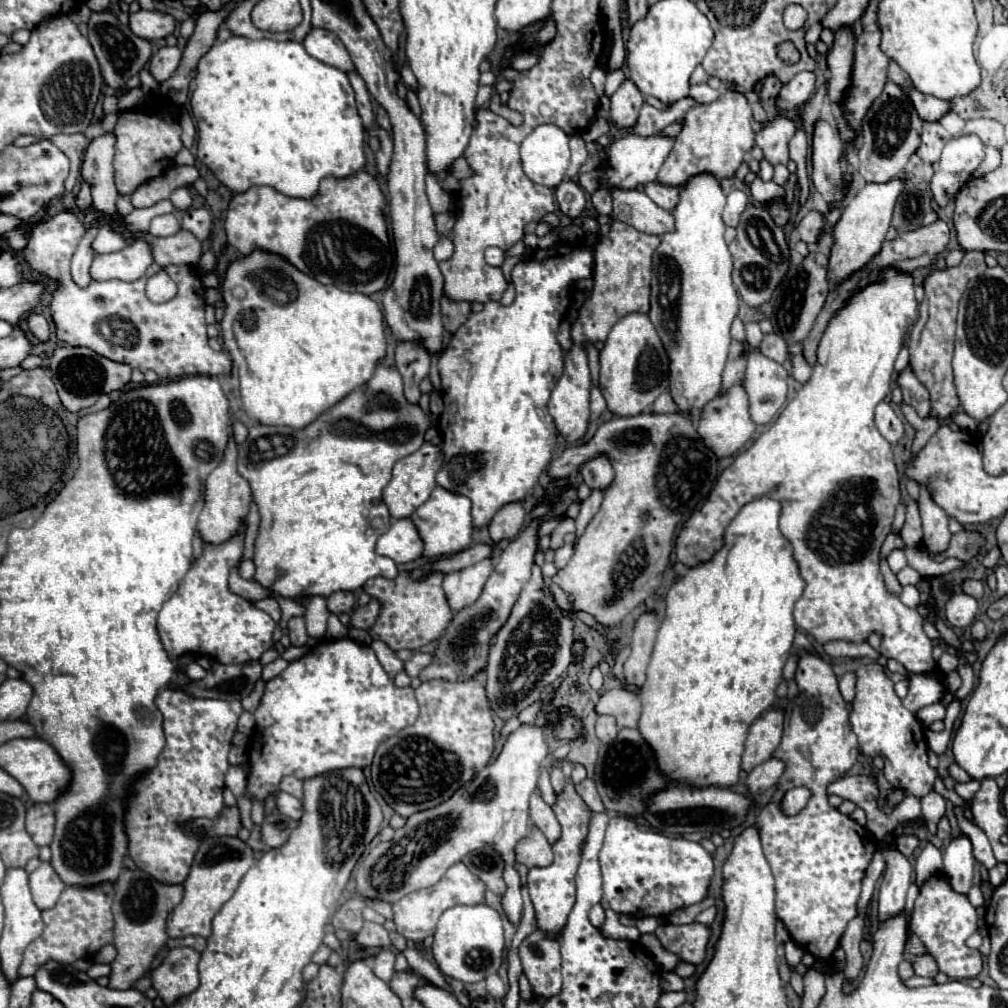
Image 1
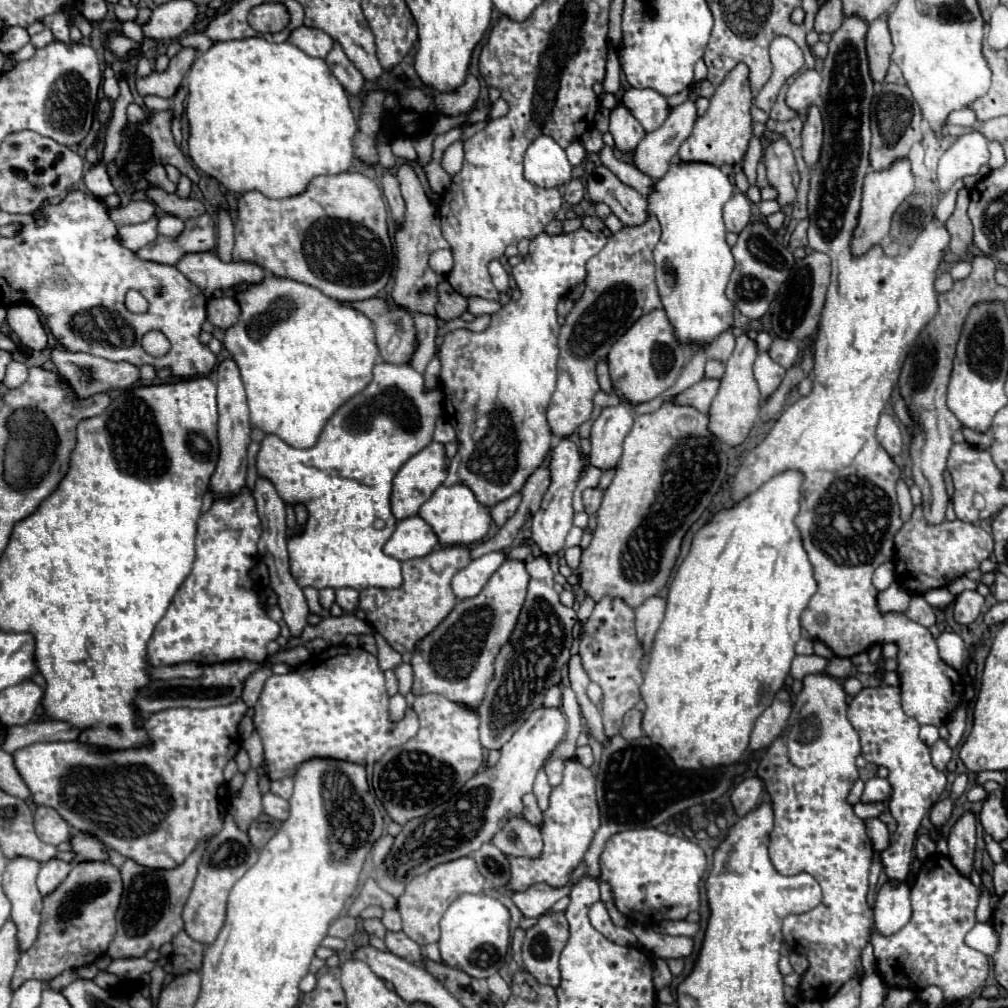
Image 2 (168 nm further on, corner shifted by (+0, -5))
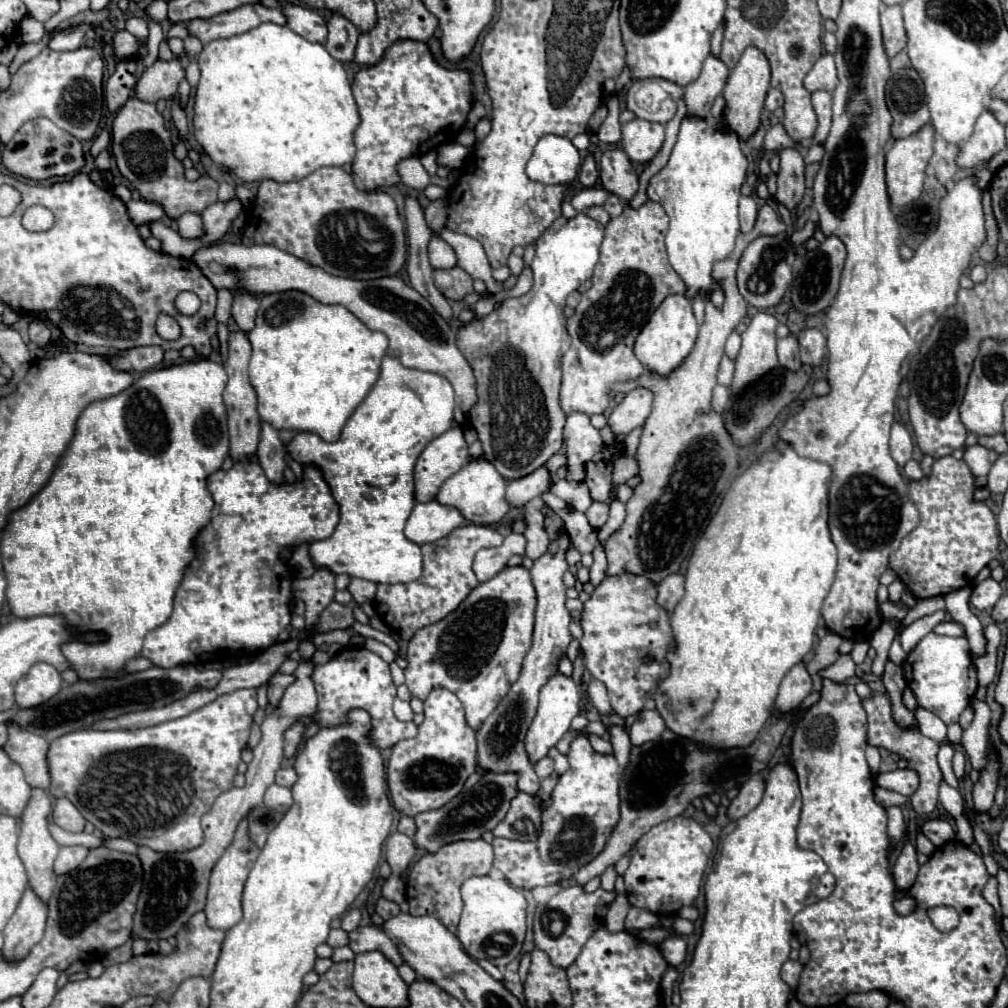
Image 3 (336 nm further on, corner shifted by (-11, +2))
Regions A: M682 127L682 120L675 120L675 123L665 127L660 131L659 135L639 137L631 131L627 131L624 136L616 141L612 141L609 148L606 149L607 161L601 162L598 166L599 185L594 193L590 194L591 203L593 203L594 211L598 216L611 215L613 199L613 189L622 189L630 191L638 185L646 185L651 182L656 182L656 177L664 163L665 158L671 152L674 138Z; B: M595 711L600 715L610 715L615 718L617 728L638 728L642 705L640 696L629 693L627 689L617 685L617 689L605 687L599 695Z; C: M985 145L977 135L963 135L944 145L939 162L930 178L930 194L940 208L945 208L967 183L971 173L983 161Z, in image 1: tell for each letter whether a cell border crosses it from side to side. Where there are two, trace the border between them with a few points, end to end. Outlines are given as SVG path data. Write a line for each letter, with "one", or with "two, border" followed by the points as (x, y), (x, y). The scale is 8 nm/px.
A: one
B: one
C: one

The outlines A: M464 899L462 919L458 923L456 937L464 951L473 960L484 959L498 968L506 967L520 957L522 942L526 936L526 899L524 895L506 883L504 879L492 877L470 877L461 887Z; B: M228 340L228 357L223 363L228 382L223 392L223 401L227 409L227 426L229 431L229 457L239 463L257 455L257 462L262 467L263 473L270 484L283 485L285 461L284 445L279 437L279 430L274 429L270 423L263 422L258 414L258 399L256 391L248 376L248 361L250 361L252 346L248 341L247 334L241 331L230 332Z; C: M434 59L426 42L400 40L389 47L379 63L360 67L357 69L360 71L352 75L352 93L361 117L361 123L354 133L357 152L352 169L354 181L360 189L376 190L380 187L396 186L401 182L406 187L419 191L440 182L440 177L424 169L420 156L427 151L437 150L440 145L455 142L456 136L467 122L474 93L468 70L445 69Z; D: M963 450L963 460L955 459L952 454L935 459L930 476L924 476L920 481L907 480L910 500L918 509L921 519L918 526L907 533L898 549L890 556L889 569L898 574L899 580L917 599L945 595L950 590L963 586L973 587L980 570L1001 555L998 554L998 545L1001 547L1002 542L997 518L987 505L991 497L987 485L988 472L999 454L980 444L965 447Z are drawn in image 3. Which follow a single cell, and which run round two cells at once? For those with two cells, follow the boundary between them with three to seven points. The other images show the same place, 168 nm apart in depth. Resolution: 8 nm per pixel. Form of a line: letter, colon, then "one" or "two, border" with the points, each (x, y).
A: one
B: two, border (263, 422), (259, 433), (256, 454)
C: two, border (419, 156), (412, 154), (403, 158), (395, 166), (395, 171), (401, 181)
D: two, border (962, 460), (969, 468), (973, 478), (973, 497), (976, 500), (986, 502)

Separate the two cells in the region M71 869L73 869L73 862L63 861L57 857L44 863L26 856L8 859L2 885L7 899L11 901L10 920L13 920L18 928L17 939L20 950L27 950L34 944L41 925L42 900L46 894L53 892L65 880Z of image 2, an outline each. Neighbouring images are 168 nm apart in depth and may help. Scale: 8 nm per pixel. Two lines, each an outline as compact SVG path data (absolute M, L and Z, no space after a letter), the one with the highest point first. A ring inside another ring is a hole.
M17 856L15 859L8 859L7 866L3 873L2 885L7 899L11 901L10 920L15 922L18 928L17 939L20 950L29 949L34 944L41 925L42 900L44 898L37 889L36 878L41 869L42 863L26 856Z
M57 857L42 863L36 878L37 889L41 895L46 896L53 892L65 880L71 869L73 862L63 861Z

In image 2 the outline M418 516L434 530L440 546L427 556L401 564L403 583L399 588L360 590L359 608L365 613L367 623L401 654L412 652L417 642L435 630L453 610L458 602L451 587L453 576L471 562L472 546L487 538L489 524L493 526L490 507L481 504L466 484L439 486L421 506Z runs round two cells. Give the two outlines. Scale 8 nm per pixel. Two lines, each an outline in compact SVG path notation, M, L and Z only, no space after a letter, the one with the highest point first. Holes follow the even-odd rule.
M453 484L453 486L439 486L431 498L421 506L418 516L421 516L431 529L434 530L440 545L474 546L489 536L489 524L492 528L490 507L484 506L477 500L475 494L466 484Z
M440 545L427 556L405 560L401 564L403 583L399 588L360 590L359 608L365 613L374 633L383 636L396 652L412 652L417 642L435 630L457 604L451 581L454 574L471 562L471 554L470 546Z

